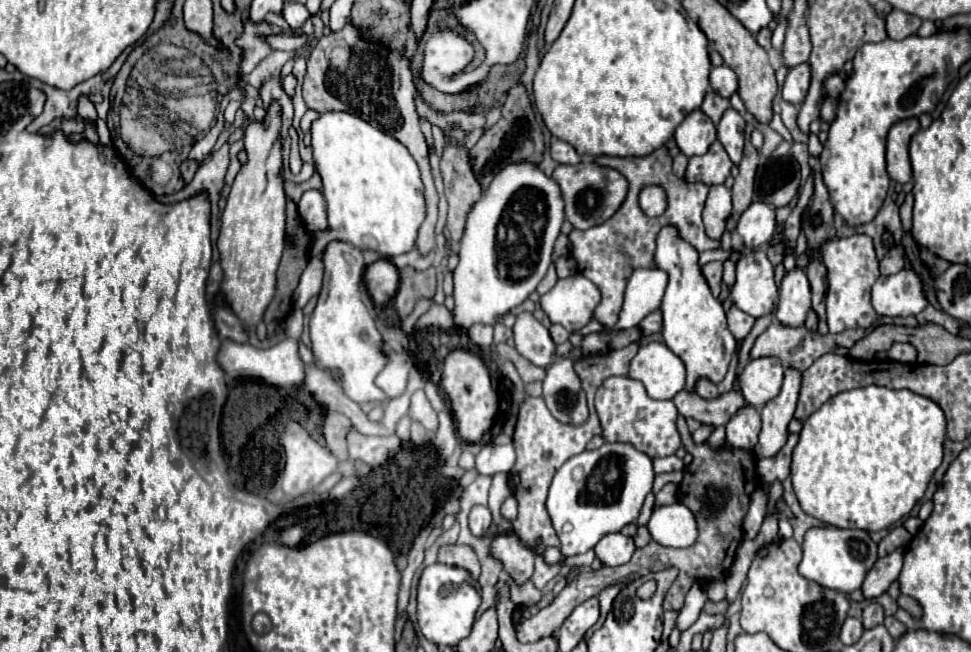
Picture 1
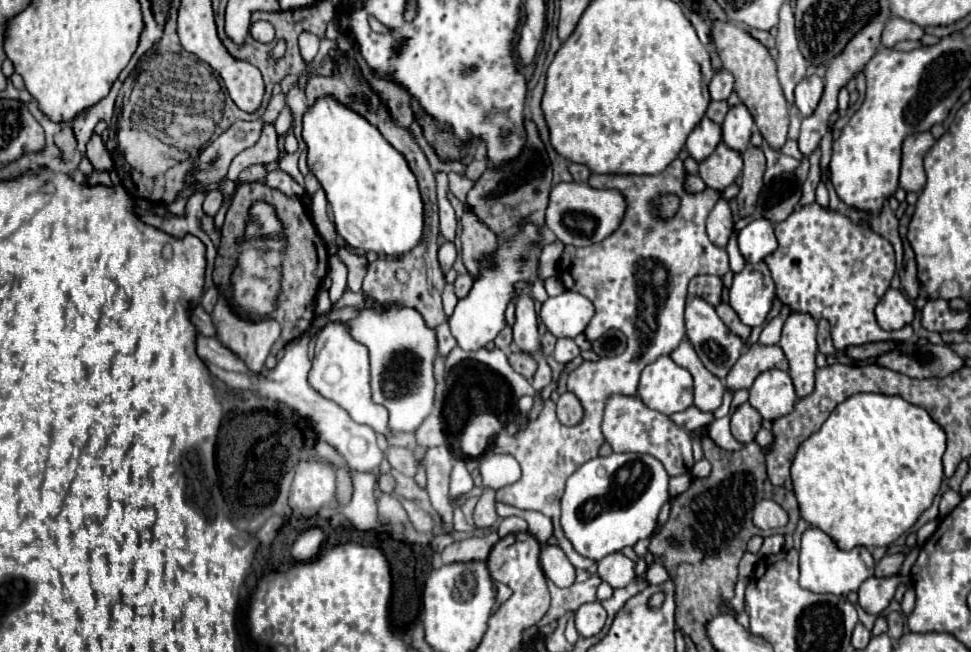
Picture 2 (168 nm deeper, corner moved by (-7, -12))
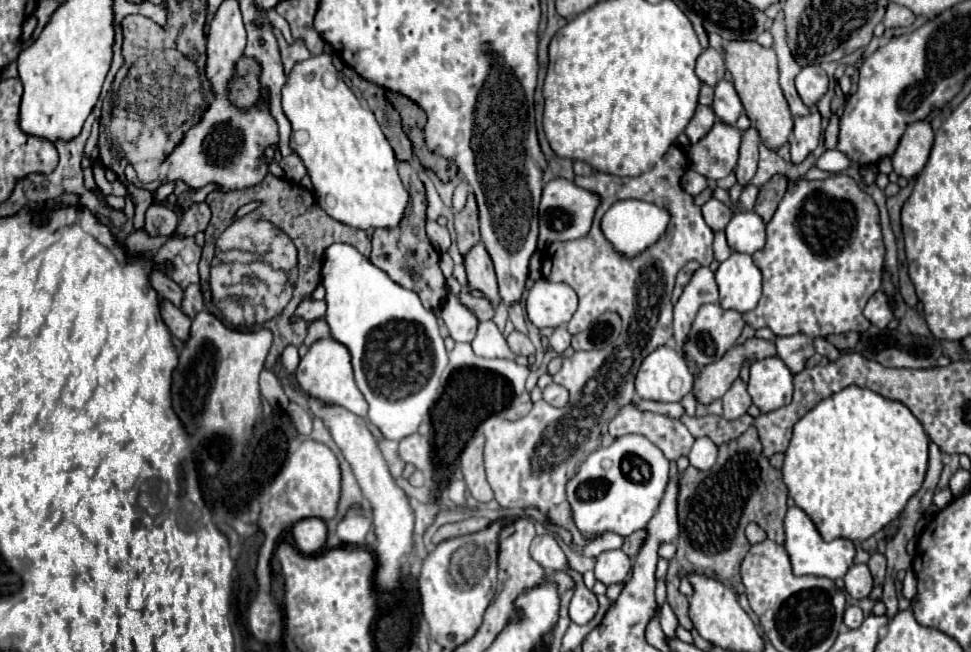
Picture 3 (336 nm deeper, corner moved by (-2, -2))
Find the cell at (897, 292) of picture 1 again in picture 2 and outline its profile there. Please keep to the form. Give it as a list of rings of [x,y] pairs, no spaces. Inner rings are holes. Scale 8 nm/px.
[[[890,288],[876,306],[876,320],[884,330],[900,330],[914,320],[914,306],[900,290]]]

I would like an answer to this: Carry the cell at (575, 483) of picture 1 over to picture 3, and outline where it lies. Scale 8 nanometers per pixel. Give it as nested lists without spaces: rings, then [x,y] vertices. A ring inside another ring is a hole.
[[[629,434],[617,438],[611,446],[591,452],[579,466],[579,472],[567,482],[567,502],[579,532],[593,540],[605,532],[629,536],[649,524],[665,486],[669,484],[669,460],[645,436]]]

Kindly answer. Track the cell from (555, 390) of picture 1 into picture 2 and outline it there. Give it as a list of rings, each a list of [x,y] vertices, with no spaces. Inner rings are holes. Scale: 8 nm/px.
[[[564,392],[558,402],[556,402],[556,412],[558,412],[558,420],[566,426],[574,426],[578,424],[578,420],[582,420],[582,404],[580,400],[570,394],[570,392]]]

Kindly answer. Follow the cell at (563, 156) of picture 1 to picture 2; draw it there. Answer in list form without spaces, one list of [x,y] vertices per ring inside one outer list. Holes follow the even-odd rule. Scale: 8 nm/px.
[[[570,164],[570,174],[574,176],[576,182],[586,184],[588,182],[588,176],[590,176],[590,170],[584,164]]]

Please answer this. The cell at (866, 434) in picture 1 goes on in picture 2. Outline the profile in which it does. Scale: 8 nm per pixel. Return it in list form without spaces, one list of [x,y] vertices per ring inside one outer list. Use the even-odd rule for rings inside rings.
[[[854,394],[838,404],[818,432],[808,436],[792,460],[792,484],[800,506],[800,516],[822,528],[840,550],[854,546],[890,546],[898,540],[918,516],[932,504],[942,484],[942,454],[946,434],[924,408],[918,408],[900,396]]]

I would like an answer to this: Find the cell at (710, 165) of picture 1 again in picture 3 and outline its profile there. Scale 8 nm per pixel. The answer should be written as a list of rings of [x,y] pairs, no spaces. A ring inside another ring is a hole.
[[[717,120],[709,134],[691,146],[691,168],[707,180],[725,178],[737,166],[739,142],[741,130]]]

